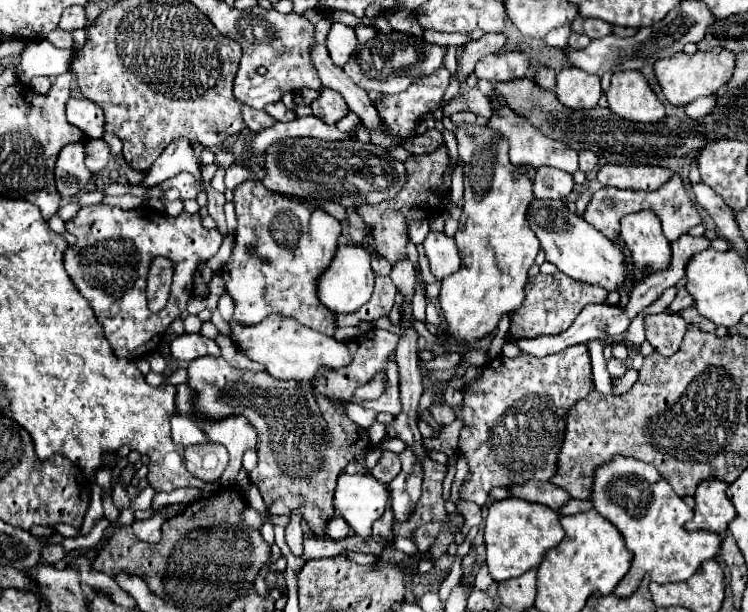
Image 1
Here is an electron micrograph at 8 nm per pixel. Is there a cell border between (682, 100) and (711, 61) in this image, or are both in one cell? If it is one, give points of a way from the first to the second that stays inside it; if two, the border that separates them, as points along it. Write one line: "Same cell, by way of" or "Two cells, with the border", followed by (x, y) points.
Same cell, by way of (701, 81)

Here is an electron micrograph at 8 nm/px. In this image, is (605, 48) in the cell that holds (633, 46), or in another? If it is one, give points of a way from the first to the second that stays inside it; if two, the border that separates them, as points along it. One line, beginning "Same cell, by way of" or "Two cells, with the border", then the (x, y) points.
Same cell, by way of (618, 51)

